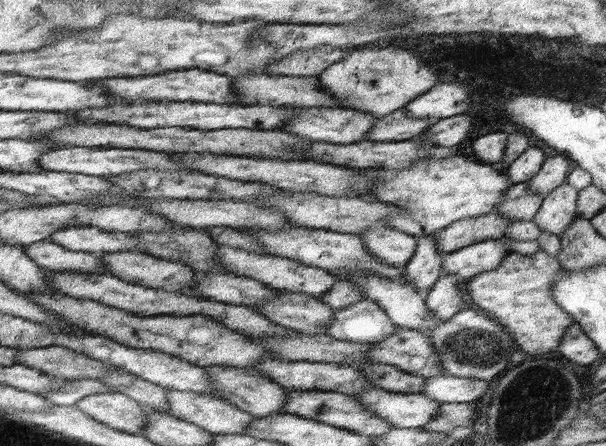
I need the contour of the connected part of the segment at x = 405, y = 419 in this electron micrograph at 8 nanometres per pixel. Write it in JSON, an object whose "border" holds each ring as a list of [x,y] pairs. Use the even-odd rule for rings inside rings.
{"border":[[[372,387],[356,395],[362,406],[390,423],[393,428],[412,429],[422,427],[440,411],[440,402],[420,393],[394,393]]]}

